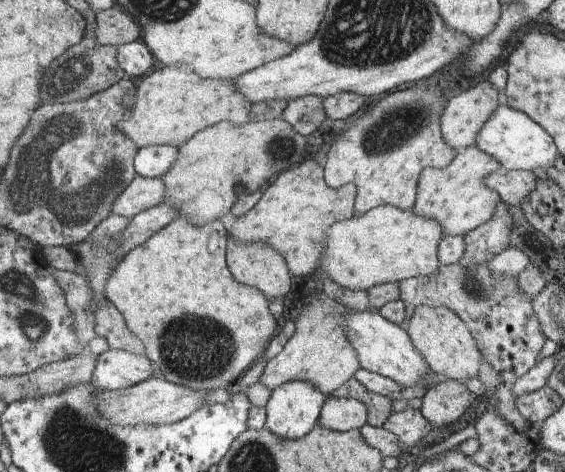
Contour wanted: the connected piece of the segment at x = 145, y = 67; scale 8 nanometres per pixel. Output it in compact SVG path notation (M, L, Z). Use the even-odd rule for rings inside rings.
M141 39L116 48L119 64L129 76L140 80L152 72L155 59Z

